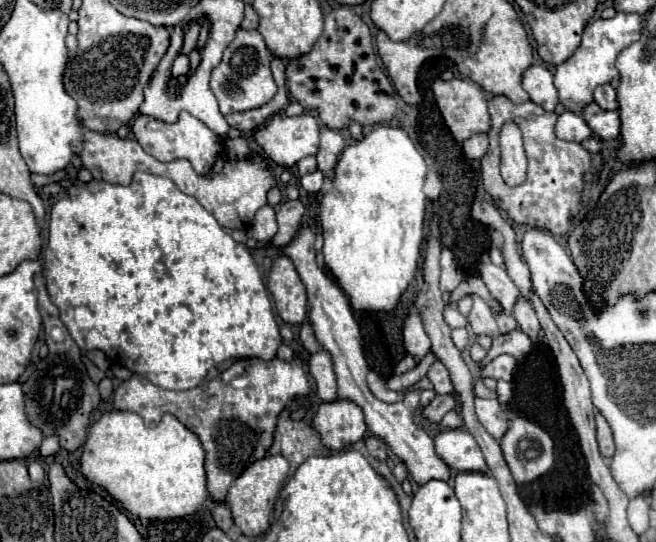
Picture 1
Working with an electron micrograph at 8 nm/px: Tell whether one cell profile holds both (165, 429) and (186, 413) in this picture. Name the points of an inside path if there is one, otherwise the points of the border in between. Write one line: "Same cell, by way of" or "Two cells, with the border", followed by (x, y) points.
Two cells, with the border (141, 416), (144, 424), (150, 427), (158, 424), (162, 416), (169, 412), (176, 416), (184, 426), (193, 430), (200, 438)

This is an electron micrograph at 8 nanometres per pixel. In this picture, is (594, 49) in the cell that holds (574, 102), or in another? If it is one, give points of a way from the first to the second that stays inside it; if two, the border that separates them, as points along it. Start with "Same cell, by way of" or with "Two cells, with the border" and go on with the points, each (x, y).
Same cell, by way of (573, 86), (597, 59)

